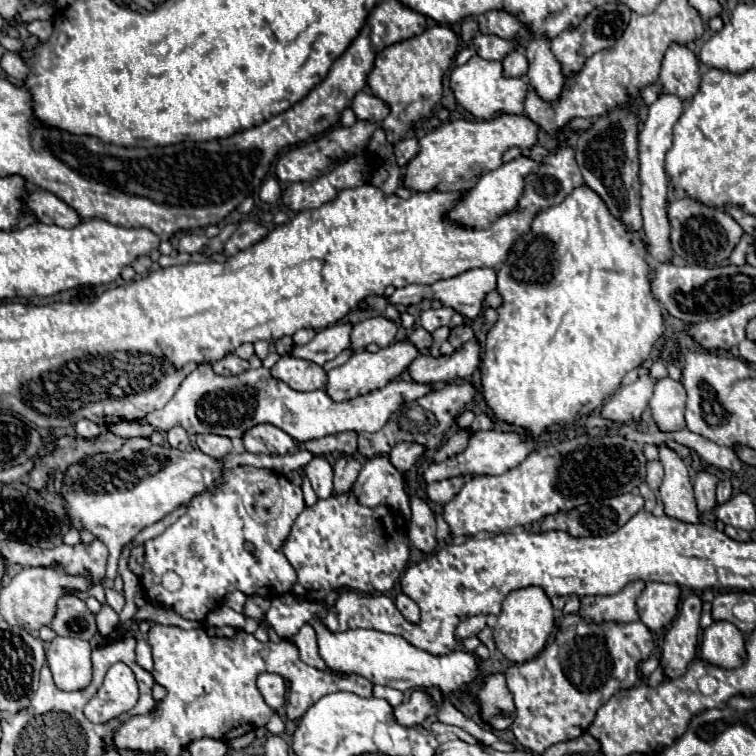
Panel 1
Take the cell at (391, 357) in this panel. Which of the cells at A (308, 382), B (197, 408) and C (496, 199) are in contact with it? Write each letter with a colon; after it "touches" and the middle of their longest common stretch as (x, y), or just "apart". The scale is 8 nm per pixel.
A: touches (326, 381)
B: touches (360, 394)
C: apart

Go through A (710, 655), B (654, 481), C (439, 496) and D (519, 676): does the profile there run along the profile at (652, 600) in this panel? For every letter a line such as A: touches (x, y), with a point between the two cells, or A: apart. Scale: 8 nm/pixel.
A: apart
B: apart
C: apart
D: touches (646, 626)

